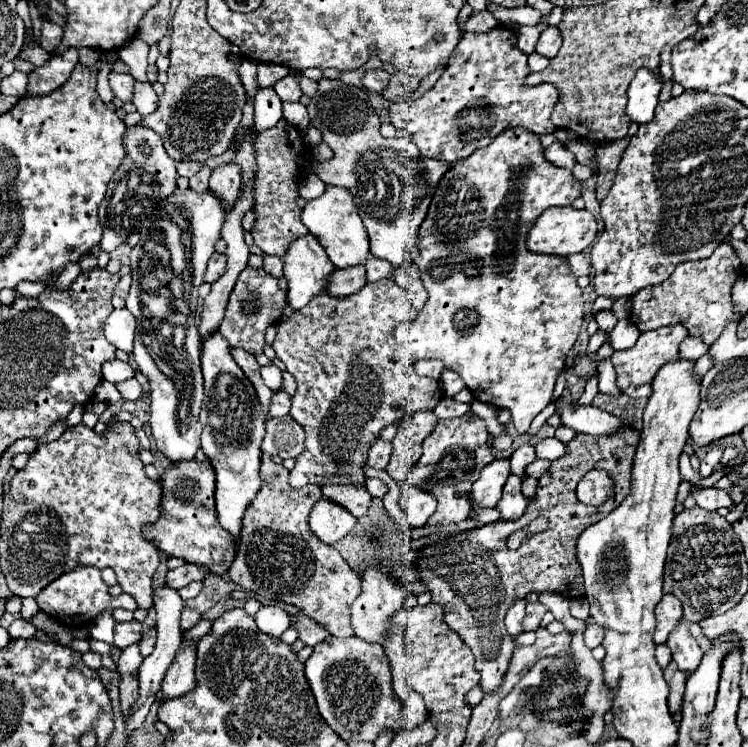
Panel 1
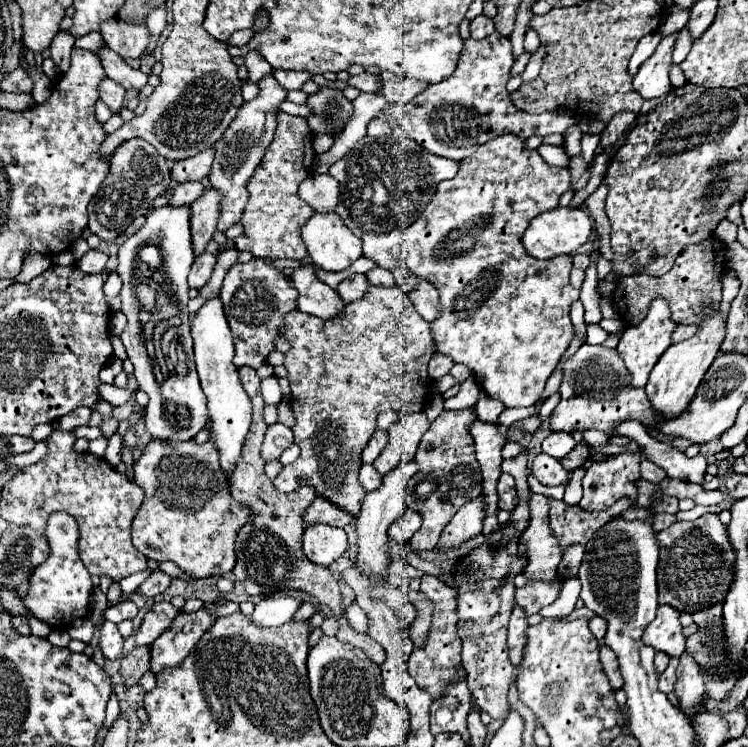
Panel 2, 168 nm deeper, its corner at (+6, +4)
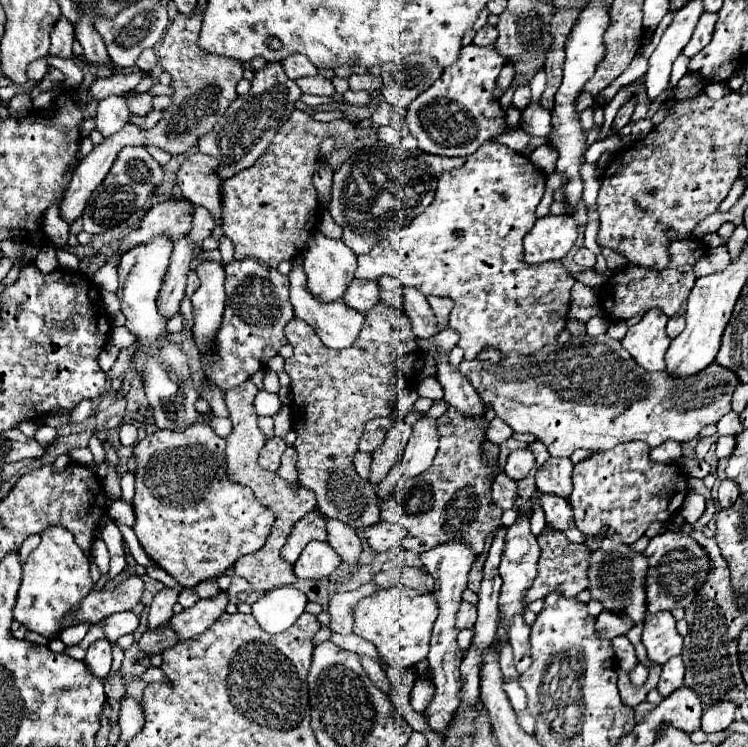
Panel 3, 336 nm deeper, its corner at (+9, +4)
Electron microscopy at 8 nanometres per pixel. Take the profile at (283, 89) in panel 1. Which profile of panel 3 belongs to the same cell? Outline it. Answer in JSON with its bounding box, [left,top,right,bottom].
[282,53,318,79]

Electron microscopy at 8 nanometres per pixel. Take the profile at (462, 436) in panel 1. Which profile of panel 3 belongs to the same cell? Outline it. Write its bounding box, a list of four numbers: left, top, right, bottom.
[382,407,502,555]

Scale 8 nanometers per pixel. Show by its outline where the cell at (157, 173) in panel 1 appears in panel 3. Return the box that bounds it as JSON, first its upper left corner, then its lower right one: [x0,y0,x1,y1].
[82,147,162,233]

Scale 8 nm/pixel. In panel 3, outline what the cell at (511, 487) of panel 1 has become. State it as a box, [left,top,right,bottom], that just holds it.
[492,473,518,509]

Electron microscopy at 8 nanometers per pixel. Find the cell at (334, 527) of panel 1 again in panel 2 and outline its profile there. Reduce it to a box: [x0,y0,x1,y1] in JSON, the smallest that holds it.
[303,523,347,565]

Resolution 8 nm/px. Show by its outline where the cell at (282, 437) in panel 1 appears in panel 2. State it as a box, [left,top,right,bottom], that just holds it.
[261,423,293,461]

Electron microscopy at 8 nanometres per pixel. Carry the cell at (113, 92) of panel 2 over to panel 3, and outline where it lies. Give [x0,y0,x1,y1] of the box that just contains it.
[96,95,130,137]

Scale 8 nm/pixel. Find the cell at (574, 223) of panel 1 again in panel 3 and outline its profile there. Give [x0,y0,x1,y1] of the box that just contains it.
[524,215,578,265]

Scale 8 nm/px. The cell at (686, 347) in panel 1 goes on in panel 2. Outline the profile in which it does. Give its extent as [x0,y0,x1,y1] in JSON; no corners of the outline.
[673,325,697,343]

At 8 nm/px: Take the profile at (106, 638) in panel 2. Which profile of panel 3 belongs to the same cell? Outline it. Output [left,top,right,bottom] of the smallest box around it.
[84,641,112,679]

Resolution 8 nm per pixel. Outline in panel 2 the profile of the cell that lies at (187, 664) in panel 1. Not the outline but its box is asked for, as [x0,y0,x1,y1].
[151,609,215,675]

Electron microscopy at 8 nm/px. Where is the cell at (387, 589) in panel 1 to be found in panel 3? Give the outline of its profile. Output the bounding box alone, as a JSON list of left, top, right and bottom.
[378,415,438,499]

